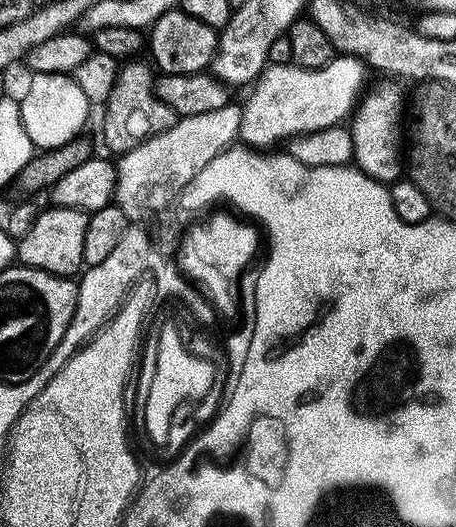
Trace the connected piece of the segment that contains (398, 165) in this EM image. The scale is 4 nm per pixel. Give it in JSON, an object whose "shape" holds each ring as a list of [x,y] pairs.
{"shape":[[[382,82],[386,83],[380,84],[374,92],[371,90],[352,116],[354,155],[365,175],[383,185],[393,185],[404,175],[404,103],[402,107],[402,91],[397,82]]]}

